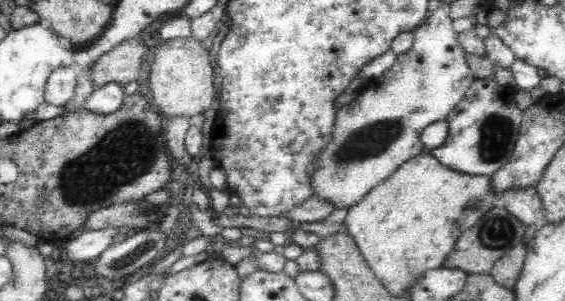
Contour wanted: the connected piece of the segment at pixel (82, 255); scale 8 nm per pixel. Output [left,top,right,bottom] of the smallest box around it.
[68,228,118,262]

